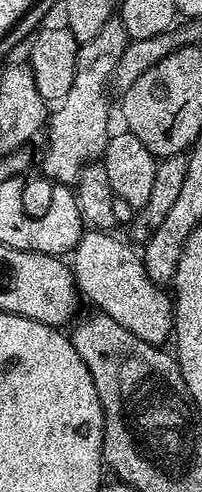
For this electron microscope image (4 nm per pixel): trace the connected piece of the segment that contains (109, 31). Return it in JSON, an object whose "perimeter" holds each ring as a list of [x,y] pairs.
{"perimeter":[[[113,17],[106,21],[106,25],[102,25],[98,37],[80,44],[74,85],[70,85],[70,93],[66,93],[66,97],[60,100],[46,123],[48,144],[44,147],[44,160],[40,167],[53,179],[53,184],[75,184],[85,167],[103,156],[104,147],[110,138],[108,87],[110,91],[116,66],[118,61],[122,61],[122,53],[126,53],[129,42],[126,29],[120,24],[119,18]]]}

